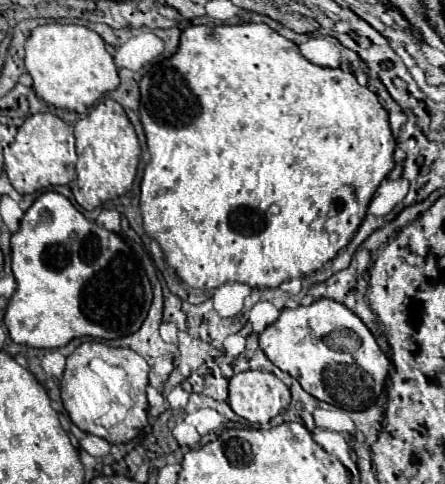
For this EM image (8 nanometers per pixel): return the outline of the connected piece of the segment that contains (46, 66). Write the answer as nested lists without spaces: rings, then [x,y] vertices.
[[[38,25],[26,41],[26,71],[32,75],[32,87],[40,99],[76,113],[86,113],[104,93],[120,85],[118,67],[106,51],[104,39],[82,25]]]

